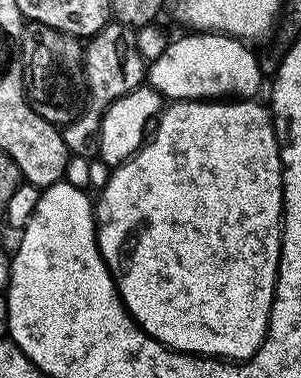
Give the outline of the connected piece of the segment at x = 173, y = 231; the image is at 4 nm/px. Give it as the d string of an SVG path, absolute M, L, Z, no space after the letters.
M227 98L225 100L175 100L167 103L157 117L148 139L134 156L128 158L122 165L115 167L106 185L102 188L98 200L94 204L94 223L98 230L98 249L104 262L110 268L114 284L122 299L122 305L130 311L130 317L143 328L156 342L173 352L185 352L195 358L217 358L223 362L245 362L258 353L258 347L266 340L266 328L270 325L270 311L274 301L274 291L278 281L278 263L282 253L282 159L278 153L278 135L274 132L274 118L269 107L266 108L254 98Z

